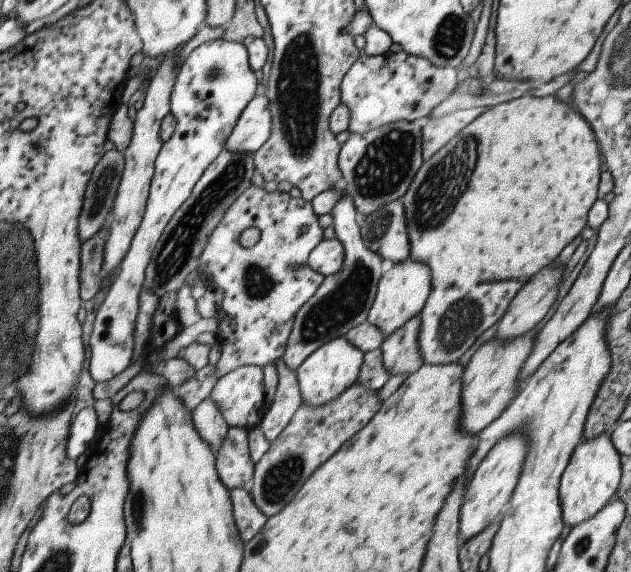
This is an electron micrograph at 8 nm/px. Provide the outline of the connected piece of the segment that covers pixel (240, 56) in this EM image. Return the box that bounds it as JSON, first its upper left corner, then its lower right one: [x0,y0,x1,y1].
[87,39,258,383]

